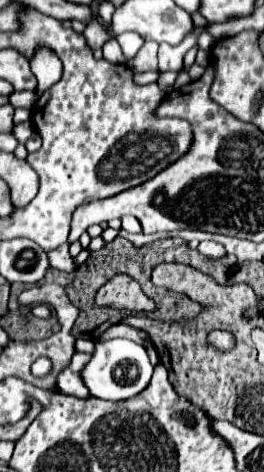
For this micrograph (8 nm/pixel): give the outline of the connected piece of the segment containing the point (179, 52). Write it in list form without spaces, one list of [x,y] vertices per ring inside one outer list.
[[[207,25],[203,27],[195,27],[195,31],[191,31],[191,35],[187,35],[187,39],[183,39],[183,43],[179,45],[167,45],[161,43],[159,45],[159,71],[179,71],[183,67],[183,57],[185,53],[197,45],[197,37],[207,29]]]

